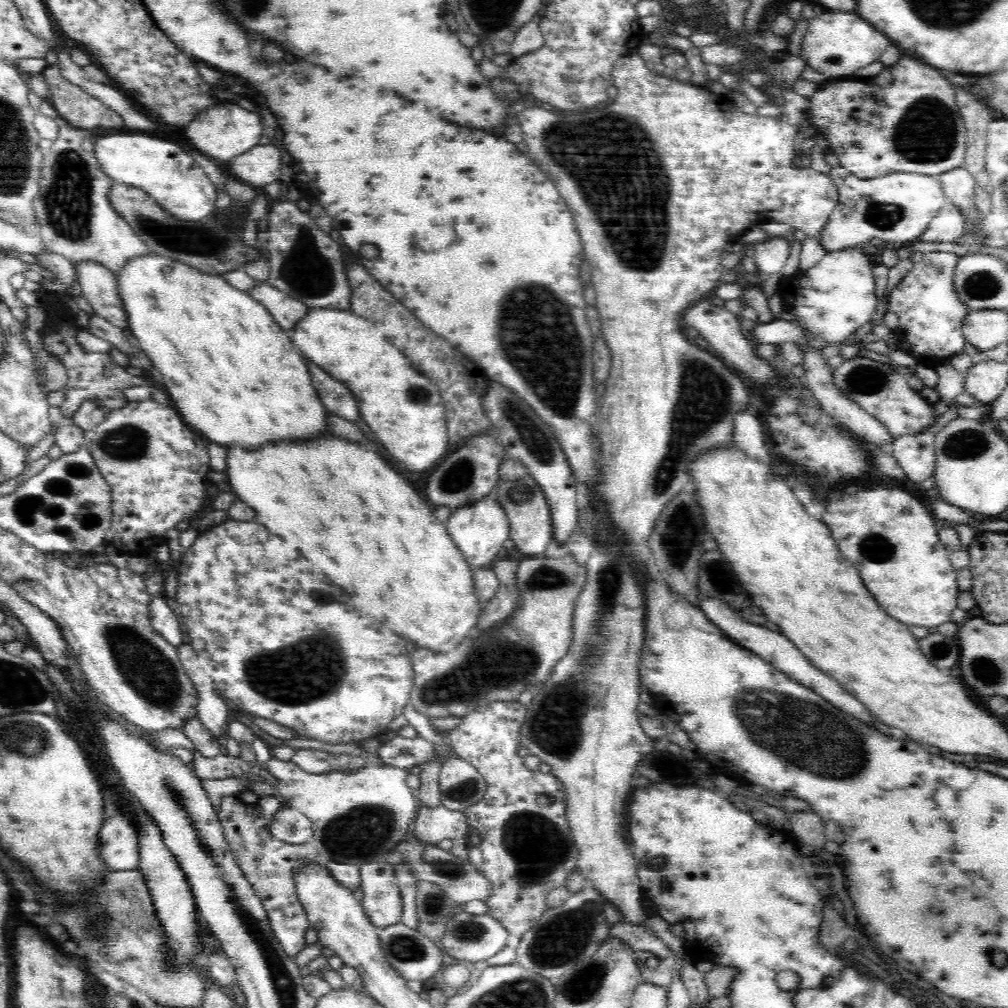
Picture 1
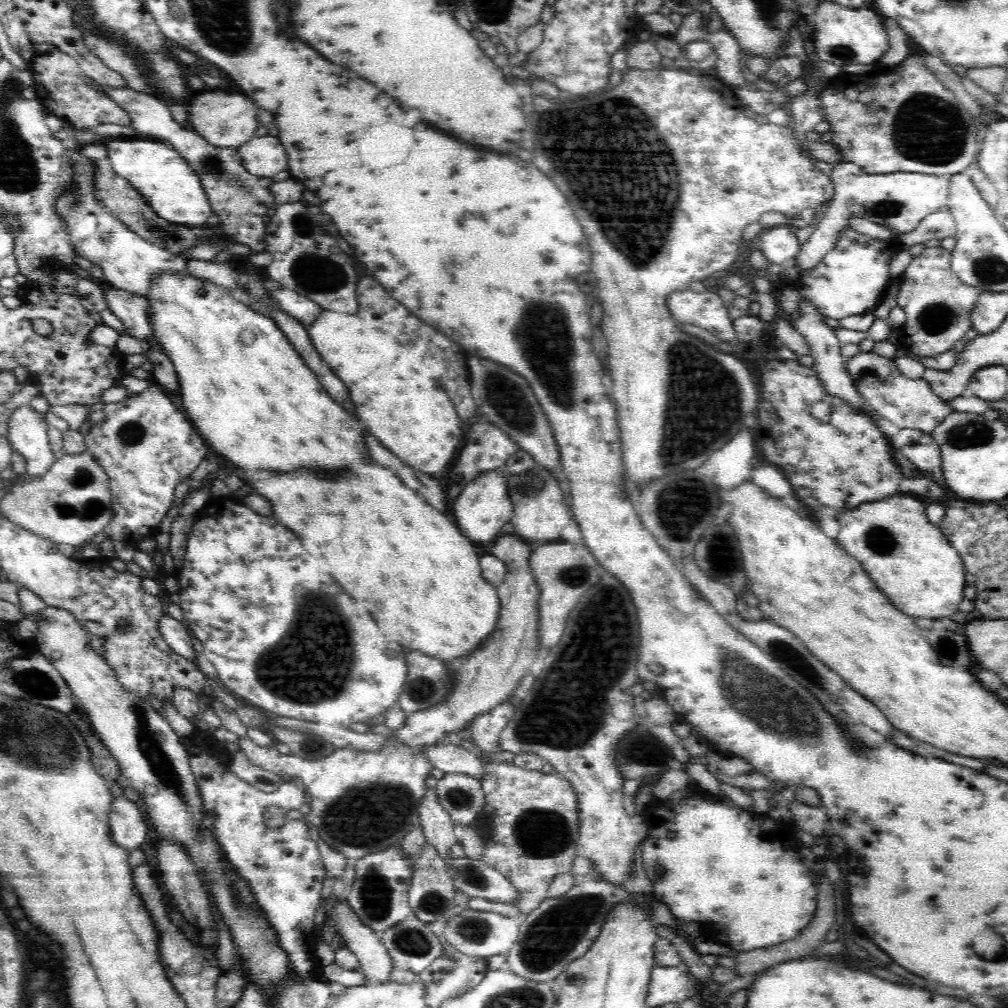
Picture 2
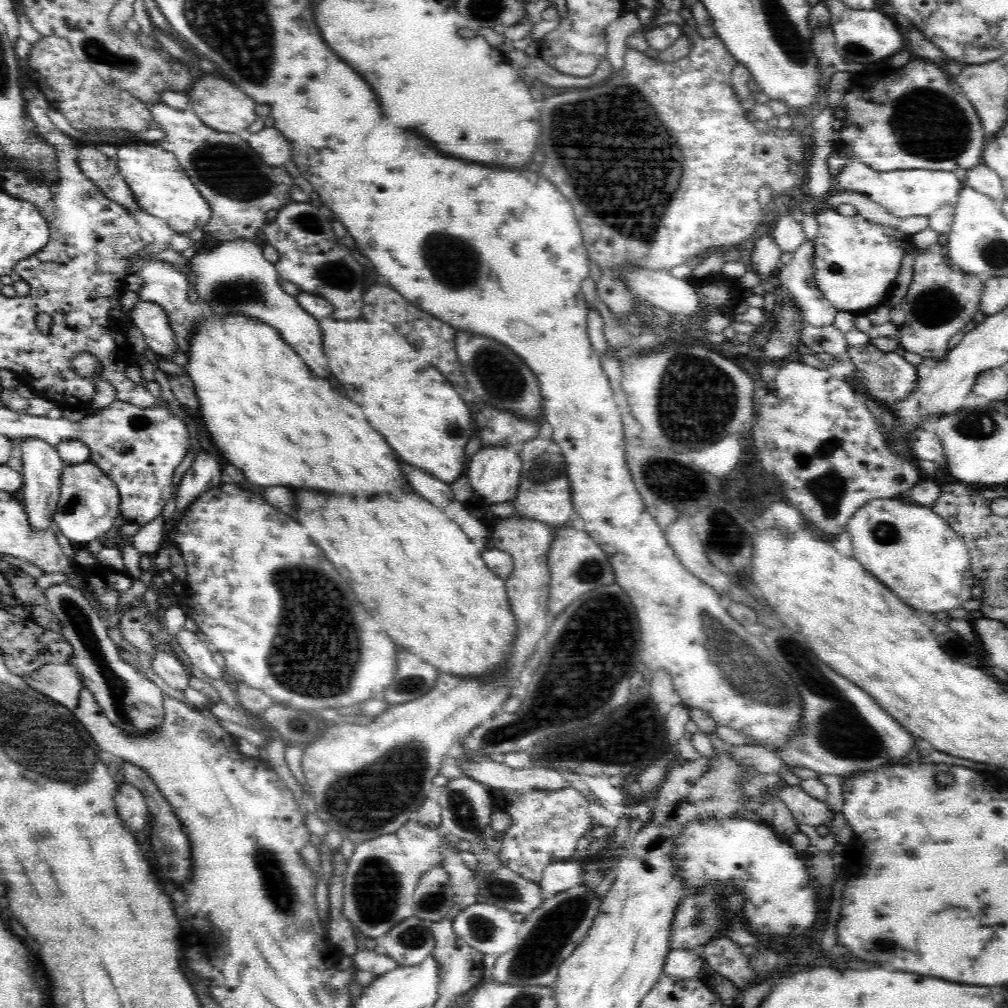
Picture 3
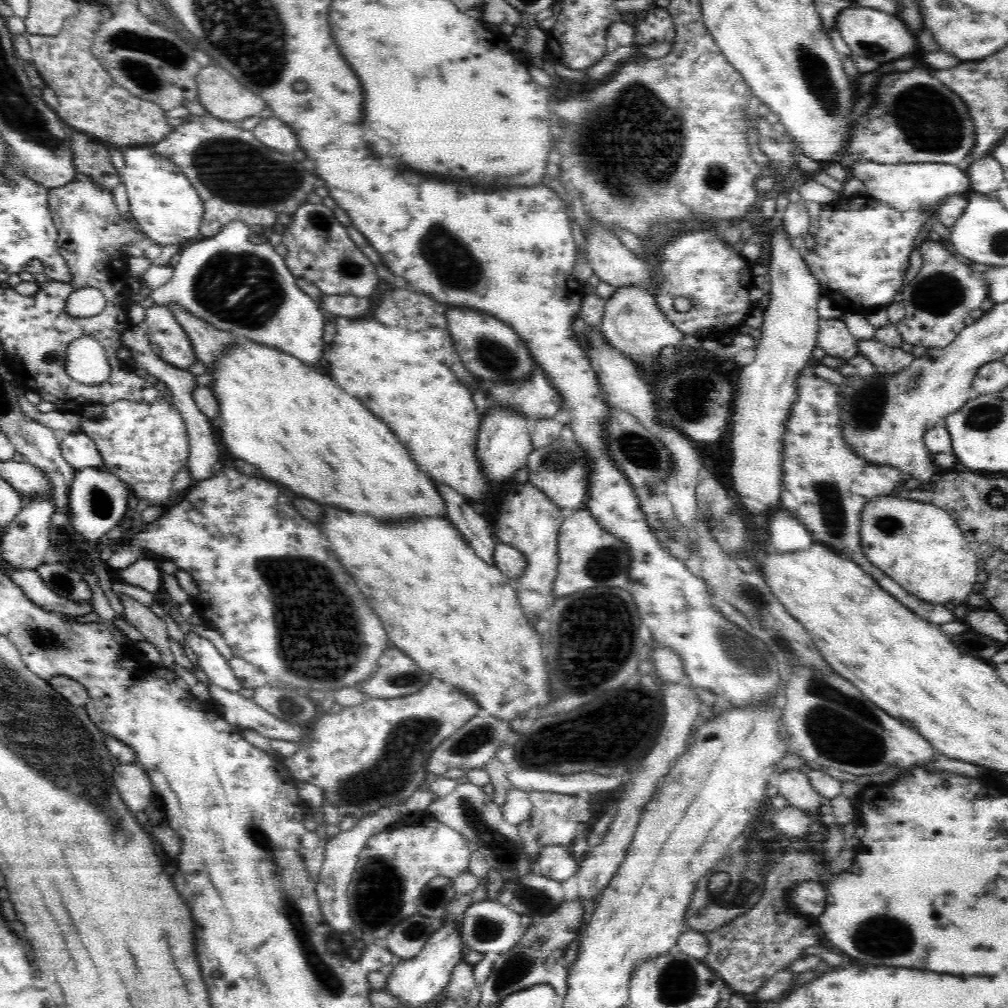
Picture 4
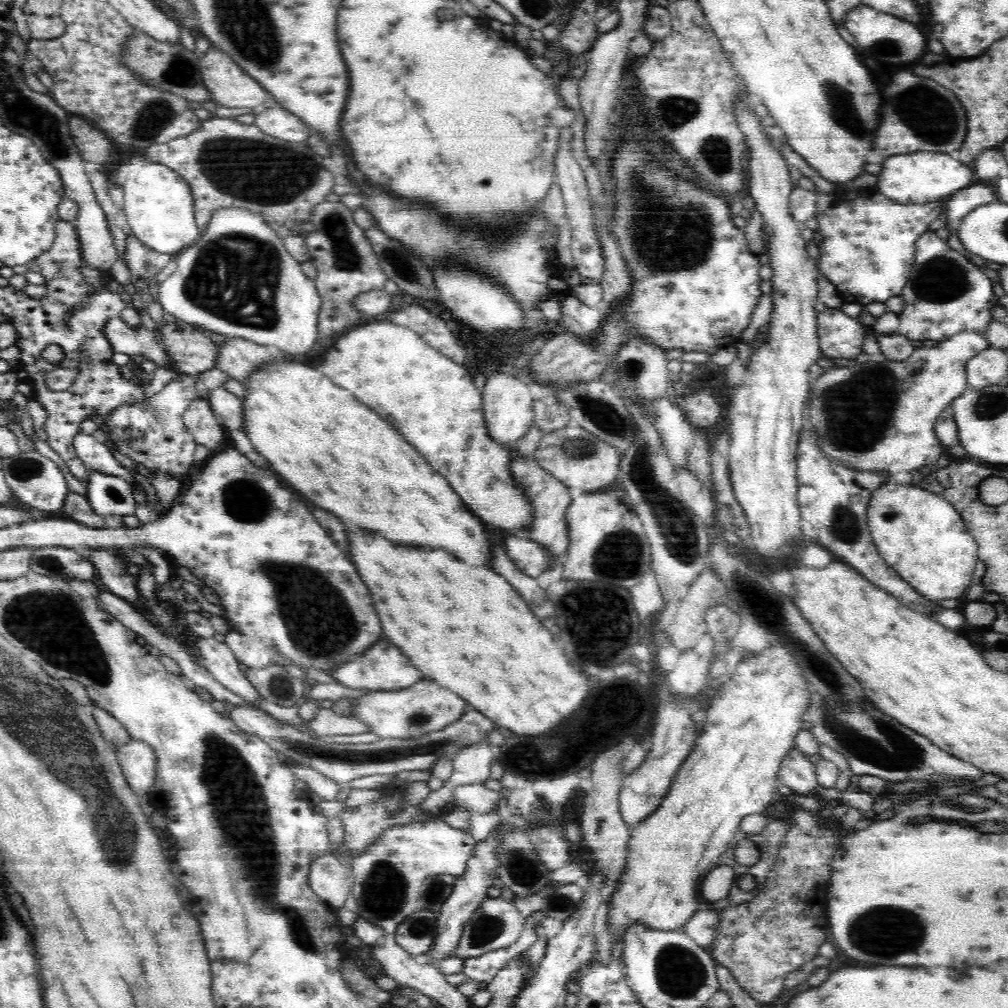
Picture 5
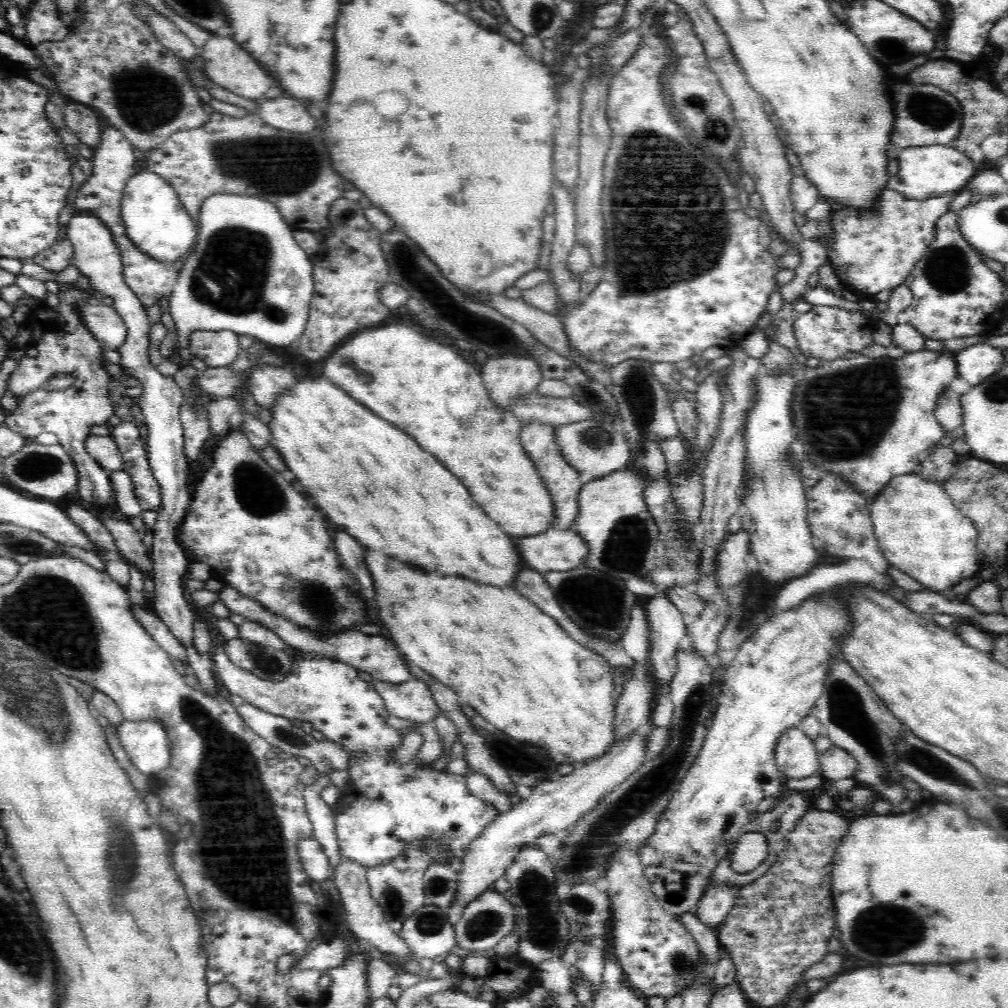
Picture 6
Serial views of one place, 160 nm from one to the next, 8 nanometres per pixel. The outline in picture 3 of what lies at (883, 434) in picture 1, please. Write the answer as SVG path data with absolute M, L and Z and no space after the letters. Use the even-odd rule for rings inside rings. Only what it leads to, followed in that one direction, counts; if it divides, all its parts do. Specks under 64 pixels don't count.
M858 160L848 161L836 178L835 189L843 192L856 192L884 206L889 212L900 218L908 216L928 216L943 204L954 205L964 183L950 170L912 170L878 171ZM806 240L793 252L792 260L780 269L778 280L782 292L795 298L795 306L805 323L815 327L830 326L838 310L818 290L813 260L813 240Z

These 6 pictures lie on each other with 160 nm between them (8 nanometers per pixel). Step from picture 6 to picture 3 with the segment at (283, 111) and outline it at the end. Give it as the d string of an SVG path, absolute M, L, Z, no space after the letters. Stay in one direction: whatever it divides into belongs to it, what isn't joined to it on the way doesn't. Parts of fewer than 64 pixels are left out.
M264 128L256 134L247 133L245 138L263 161L272 166L283 166L292 159L290 144L276 128Z

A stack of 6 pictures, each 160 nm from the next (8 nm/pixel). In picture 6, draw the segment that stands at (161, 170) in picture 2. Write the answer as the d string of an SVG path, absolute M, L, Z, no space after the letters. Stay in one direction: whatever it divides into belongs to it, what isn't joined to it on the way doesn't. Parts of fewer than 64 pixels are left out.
M143 166L127 180L124 194L121 194L120 216L129 241L141 253L156 261L165 264L180 263L191 253L197 242L196 219L182 206L168 181Z

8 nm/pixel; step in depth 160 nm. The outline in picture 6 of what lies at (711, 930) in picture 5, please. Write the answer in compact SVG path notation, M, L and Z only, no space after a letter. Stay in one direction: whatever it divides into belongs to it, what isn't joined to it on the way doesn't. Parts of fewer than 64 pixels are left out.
M710 885L694 909L698 920L710 928L717 929L732 910L737 892L738 888L735 886Z

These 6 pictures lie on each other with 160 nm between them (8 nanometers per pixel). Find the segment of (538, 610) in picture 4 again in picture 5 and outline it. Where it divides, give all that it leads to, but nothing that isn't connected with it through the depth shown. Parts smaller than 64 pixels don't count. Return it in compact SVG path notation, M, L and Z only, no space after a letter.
M514 454L516 458L512 462L516 462L516 474L520 474L520 482L524 482L524 486L528 486L528 490L532 490L532 498L536 498L536 526L532 526L532 530L528 530L528 534L534 541L544 543L552 555L554 561L561 564L563 557L567 552L570 538L570 527L568 527L568 519L566 514L568 508L571 506L574 495L570 492L570 487L552 475L538 463L538 459L532 455Z

